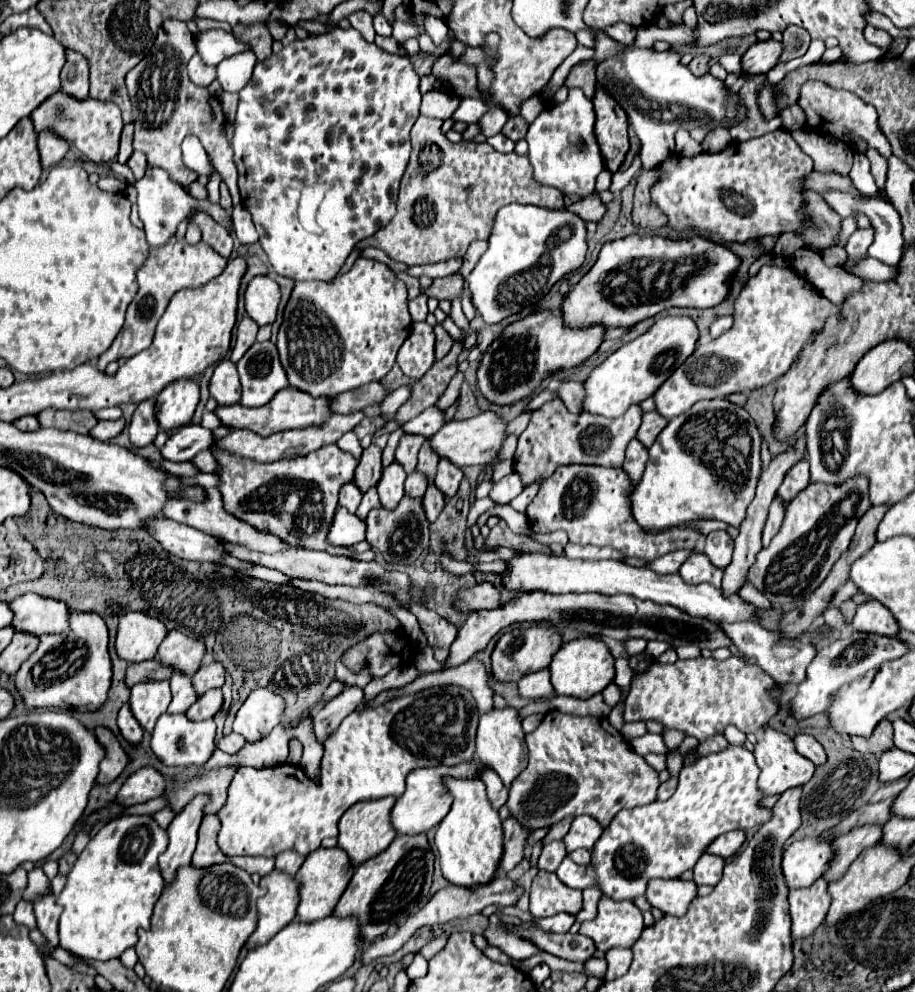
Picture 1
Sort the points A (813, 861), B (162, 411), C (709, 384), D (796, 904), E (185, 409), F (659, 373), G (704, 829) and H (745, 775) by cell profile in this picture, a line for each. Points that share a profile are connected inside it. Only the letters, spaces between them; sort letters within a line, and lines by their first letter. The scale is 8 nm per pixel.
A
B E
C
D
F
G H

